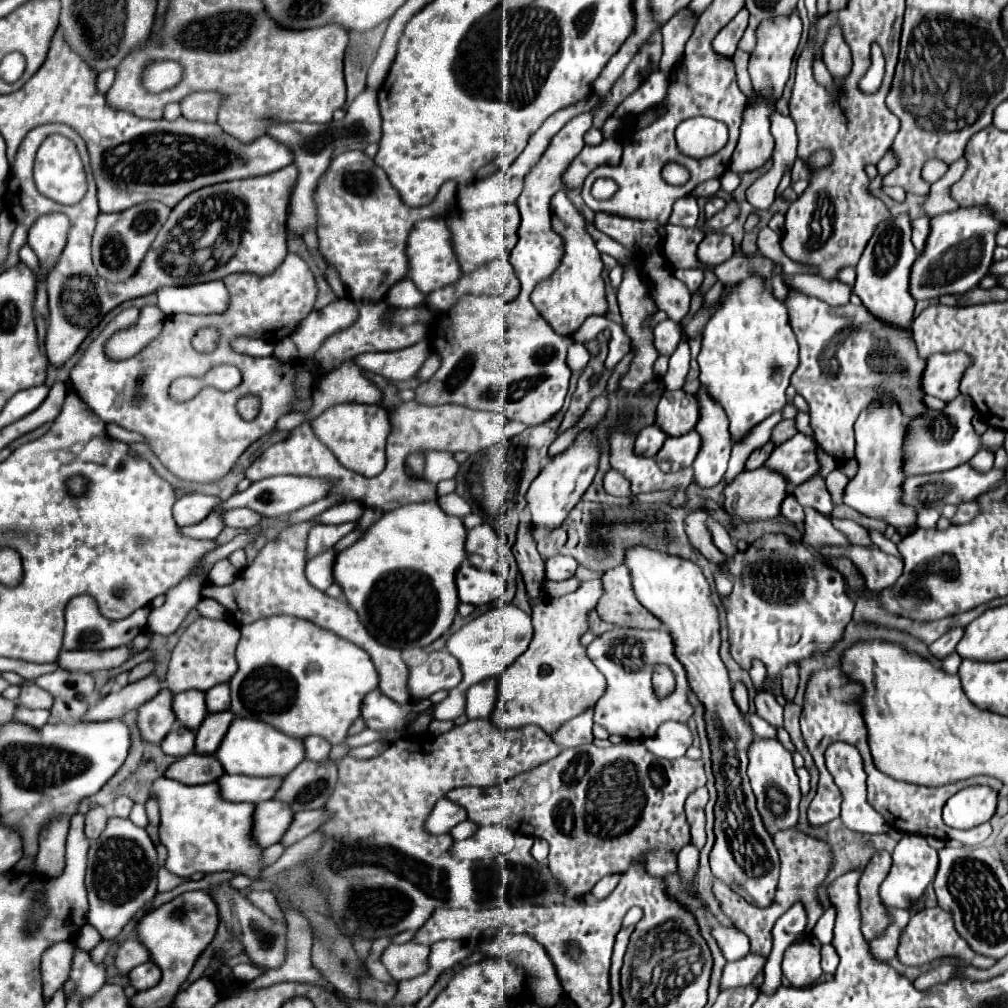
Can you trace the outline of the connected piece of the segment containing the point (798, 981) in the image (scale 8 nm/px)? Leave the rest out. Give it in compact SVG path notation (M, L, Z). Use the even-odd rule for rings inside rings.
M807 938L805 942L791 944L785 954L783 954L783 976L791 982L791 986L809 986L817 982L817 978L823 974L819 966L819 940L817 938Z

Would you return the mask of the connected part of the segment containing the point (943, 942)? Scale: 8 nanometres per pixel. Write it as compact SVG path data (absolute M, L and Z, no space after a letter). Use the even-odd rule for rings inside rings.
M919 898L913 906L913 914L909 924L905 926L903 934L901 934L901 942L899 942L899 950L897 950L897 958L901 964L905 966L923 966L923 964L931 964L935 960L941 958L957 958L963 964L969 964L973 968L979 970L987 970L995 964L993 958L985 958L979 954L973 954L973 950L969 950L969 946L965 944L965 940L959 938L959 934L953 930L953 918L949 912L937 908L923 908L923 898ZM919 910L919 912L917 912Z

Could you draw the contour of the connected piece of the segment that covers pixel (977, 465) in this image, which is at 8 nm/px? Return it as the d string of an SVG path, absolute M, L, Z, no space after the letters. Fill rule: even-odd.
M981 450L981 452L977 452L977 454L971 458L969 464L971 464L975 470L979 470L979 472L989 472L989 470L993 468L993 454Z

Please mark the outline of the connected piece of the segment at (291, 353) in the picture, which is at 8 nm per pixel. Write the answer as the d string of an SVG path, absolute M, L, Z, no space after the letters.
M283 338L283 340L275 346L273 356L275 356L277 360L281 360L281 362L287 362L287 360L297 358L299 354L297 354L297 348L293 346L293 342L289 342L289 338Z

